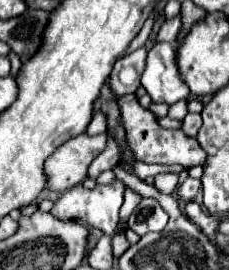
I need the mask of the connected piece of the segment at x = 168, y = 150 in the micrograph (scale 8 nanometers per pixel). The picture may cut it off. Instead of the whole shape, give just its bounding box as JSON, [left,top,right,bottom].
[119,94,207,168]

